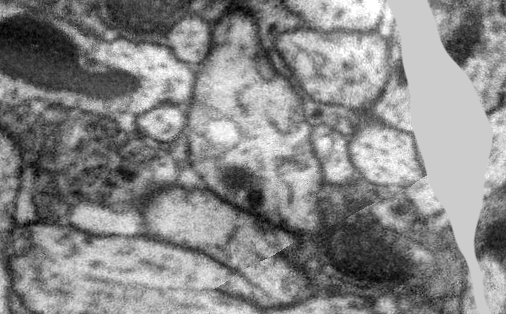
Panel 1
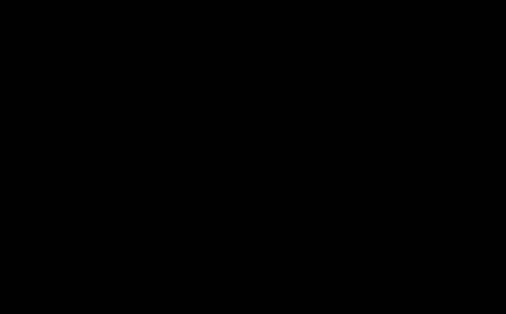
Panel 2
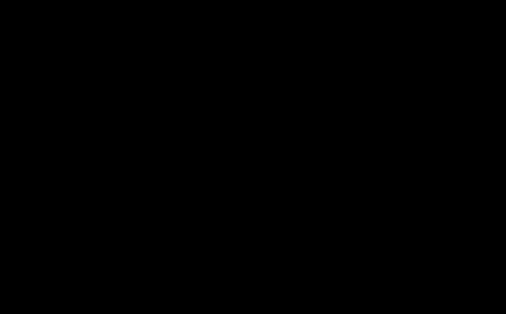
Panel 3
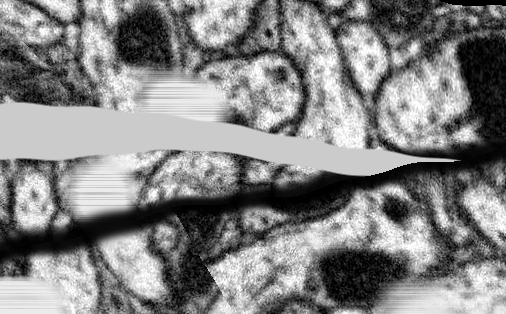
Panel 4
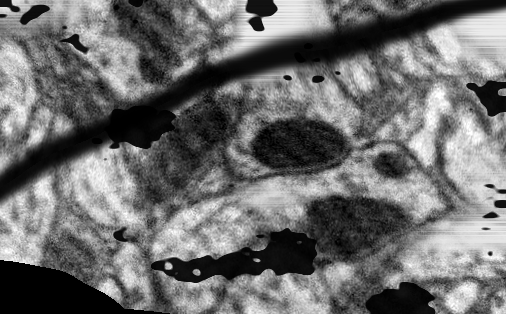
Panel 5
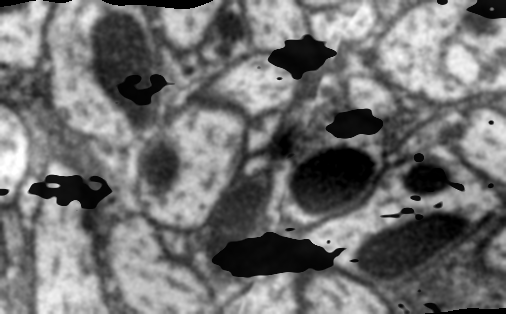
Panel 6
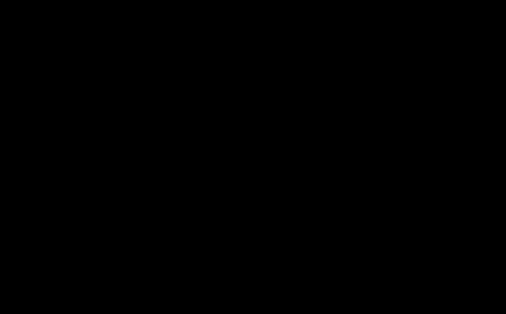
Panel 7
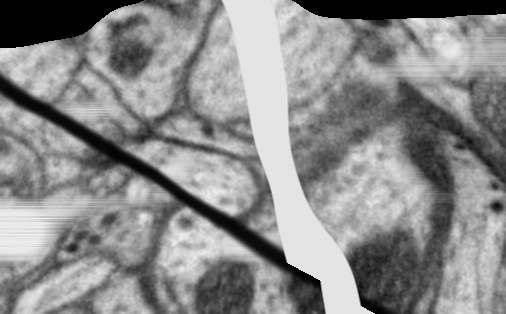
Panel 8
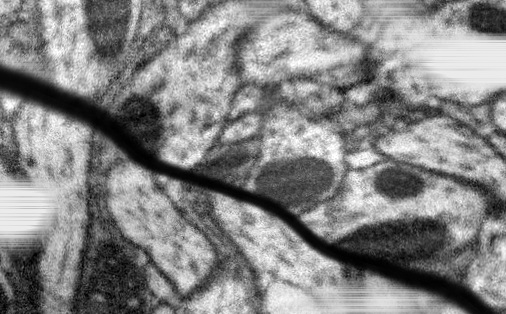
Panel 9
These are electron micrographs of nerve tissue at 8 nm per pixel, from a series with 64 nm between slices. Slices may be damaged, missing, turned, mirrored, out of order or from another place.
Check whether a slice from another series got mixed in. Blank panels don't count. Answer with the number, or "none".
8

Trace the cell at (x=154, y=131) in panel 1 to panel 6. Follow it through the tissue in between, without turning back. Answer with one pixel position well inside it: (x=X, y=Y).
(x=372, y=98)

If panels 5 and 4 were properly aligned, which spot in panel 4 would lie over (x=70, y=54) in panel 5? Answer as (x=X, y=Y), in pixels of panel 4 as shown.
(x=80, y=78)

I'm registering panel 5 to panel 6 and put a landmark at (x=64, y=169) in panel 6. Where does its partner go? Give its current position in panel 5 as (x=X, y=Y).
(x=74, y=98)

